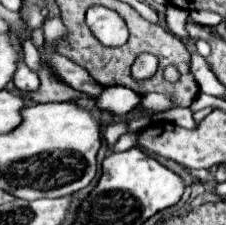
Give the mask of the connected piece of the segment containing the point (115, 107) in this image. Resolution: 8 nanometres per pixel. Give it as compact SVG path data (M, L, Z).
M108 86L98 98L98 108L112 114L128 114L132 108L140 104L142 96L126 86Z

